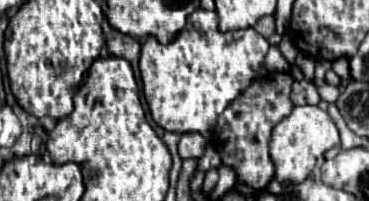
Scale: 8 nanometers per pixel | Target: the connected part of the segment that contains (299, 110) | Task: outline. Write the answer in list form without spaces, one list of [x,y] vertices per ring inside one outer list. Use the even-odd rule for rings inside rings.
[[[294,106],[294,110],[284,120],[280,120],[272,130],[270,158],[276,168],[274,178],[280,184],[304,182],[310,176],[310,172],[314,170],[318,158],[338,144],[340,144],[338,128],[332,122],[332,118],[328,116],[328,112],[324,112],[318,106]]]

